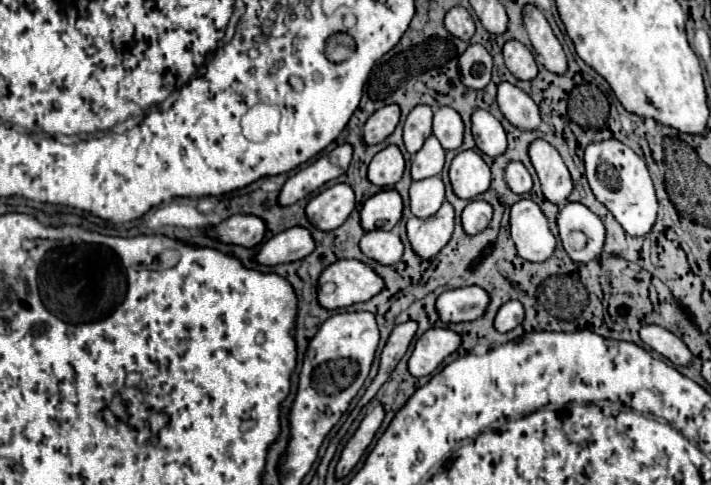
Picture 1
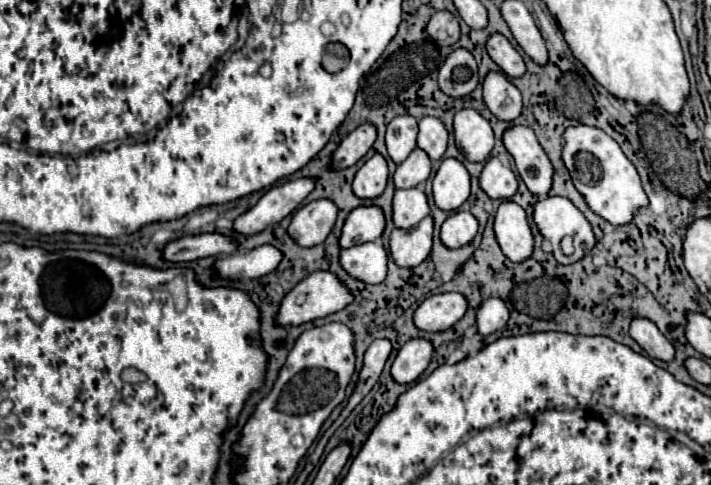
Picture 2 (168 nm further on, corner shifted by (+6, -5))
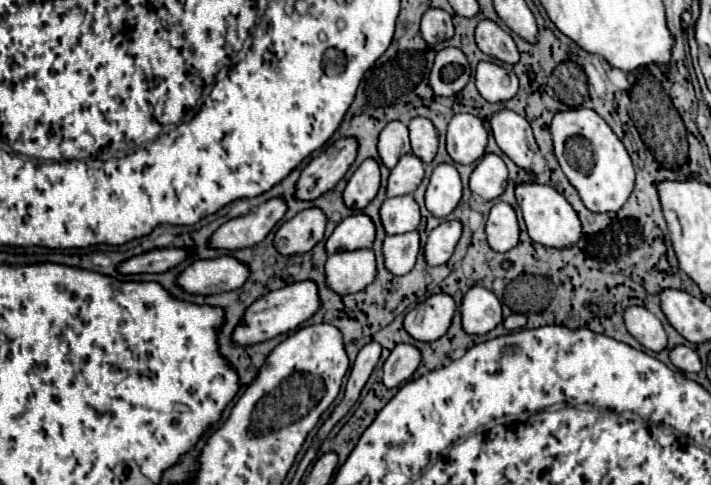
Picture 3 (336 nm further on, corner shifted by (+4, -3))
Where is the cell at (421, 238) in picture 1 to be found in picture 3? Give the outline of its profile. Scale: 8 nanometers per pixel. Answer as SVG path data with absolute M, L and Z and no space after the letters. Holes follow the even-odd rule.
M411 231L403 235L387 235L383 241L385 267L395 275L409 273L417 261L419 249L421 249L419 231Z

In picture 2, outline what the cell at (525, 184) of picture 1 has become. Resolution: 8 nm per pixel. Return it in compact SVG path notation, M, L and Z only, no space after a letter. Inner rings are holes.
M491 157L485 161L479 175L479 187L491 199L511 199L517 193L517 179L509 167L505 167L497 157Z

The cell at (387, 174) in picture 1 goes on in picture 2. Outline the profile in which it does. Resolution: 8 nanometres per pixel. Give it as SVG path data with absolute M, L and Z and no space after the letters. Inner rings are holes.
M373 155L363 163L353 179L353 193L361 199L375 199L385 191L387 185L387 161L381 155Z

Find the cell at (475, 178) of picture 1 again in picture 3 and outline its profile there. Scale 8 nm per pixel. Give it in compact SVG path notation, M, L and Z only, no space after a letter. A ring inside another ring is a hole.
M441 163L435 167L425 193L427 209L437 217L447 217L461 201L461 193L463 183L457 169L449 163Z

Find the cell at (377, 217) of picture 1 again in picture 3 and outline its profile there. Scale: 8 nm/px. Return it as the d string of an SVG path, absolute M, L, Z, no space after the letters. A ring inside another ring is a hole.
M353 213L343 219L333 235L327 239L327 253L333 255L337 251L353 251L371 247L375 241L375 223L365 213Z

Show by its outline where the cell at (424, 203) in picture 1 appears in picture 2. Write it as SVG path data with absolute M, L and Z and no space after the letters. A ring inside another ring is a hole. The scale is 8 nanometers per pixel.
M399 189L393 197L393 223L397 229L411 229L429 215L427 197L421 189Z

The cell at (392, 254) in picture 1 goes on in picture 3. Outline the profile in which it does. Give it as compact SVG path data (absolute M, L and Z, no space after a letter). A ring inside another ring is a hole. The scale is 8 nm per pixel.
M373 249L341 251L327 259L327 283L339 295L363 291L377 277L377 261Z

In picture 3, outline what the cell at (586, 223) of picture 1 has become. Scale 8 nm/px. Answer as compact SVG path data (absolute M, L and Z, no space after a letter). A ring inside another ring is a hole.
M529 183L529 185L519 185L515 189L515 193L517 193L517 203L523 211L523 219L525 219L529 237L535 243L541 243L545 247L555 247L555 249L569 249L569 247L577 245L577 241L583 237L583 227L581 227L579 215L571 207L571 203L553 187Z

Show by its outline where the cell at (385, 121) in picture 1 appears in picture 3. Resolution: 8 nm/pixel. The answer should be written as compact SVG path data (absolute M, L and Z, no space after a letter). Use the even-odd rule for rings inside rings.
M343 137L329 145L303 169L297 181L297 197L317 199L321 193L333 189L355 161L357 151L359 143L355 141L355 137Z

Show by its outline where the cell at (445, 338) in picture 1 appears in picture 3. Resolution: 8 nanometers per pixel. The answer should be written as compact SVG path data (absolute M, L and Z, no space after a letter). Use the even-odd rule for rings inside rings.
M409 343L397 345L383 365L385 387L391 389L391 387L397 387L397 385L405 383L407 379L411 379L411 375L419 367L419 363L421 363L421 351L415 345L409 345Z

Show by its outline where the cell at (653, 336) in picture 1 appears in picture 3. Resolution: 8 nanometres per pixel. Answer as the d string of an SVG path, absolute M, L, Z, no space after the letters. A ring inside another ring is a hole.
M629 307L625 311L627 331L649 351L663 351L667 347L667 333L661 321L645 307Z

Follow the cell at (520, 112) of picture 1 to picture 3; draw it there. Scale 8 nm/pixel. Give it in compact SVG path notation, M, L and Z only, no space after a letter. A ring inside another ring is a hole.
M481 61L477 65L475 83L477 83L481 97L487 99L489 103L509 101L519 91L519 79L515 77L515 73L489 61Z

